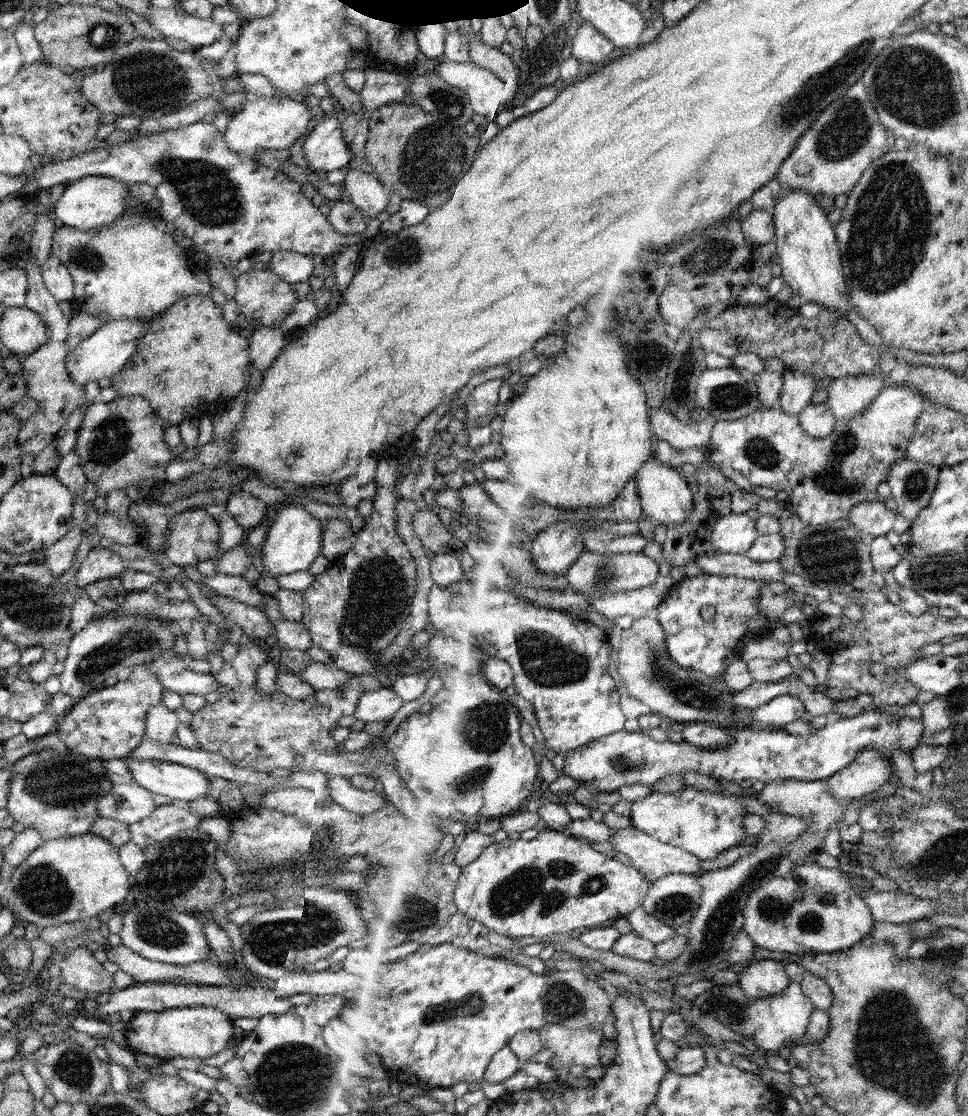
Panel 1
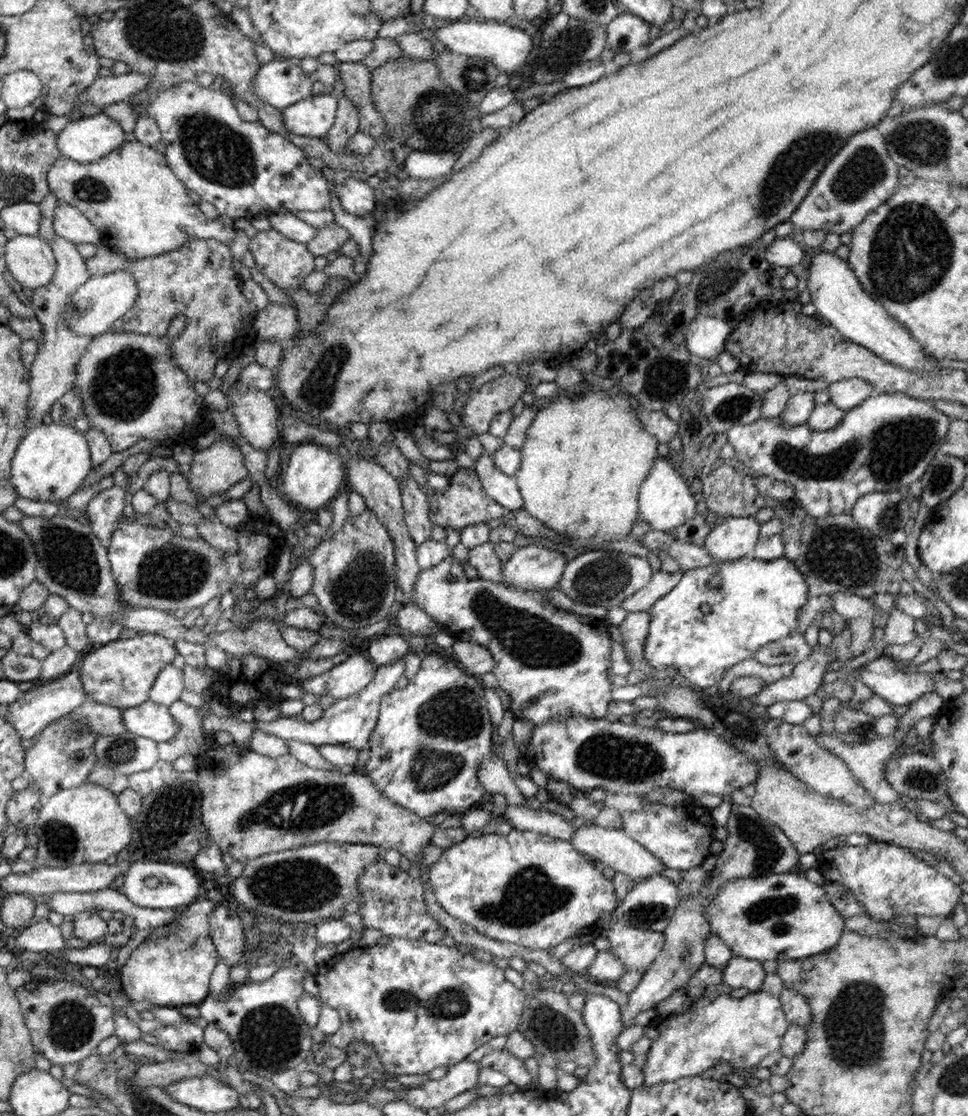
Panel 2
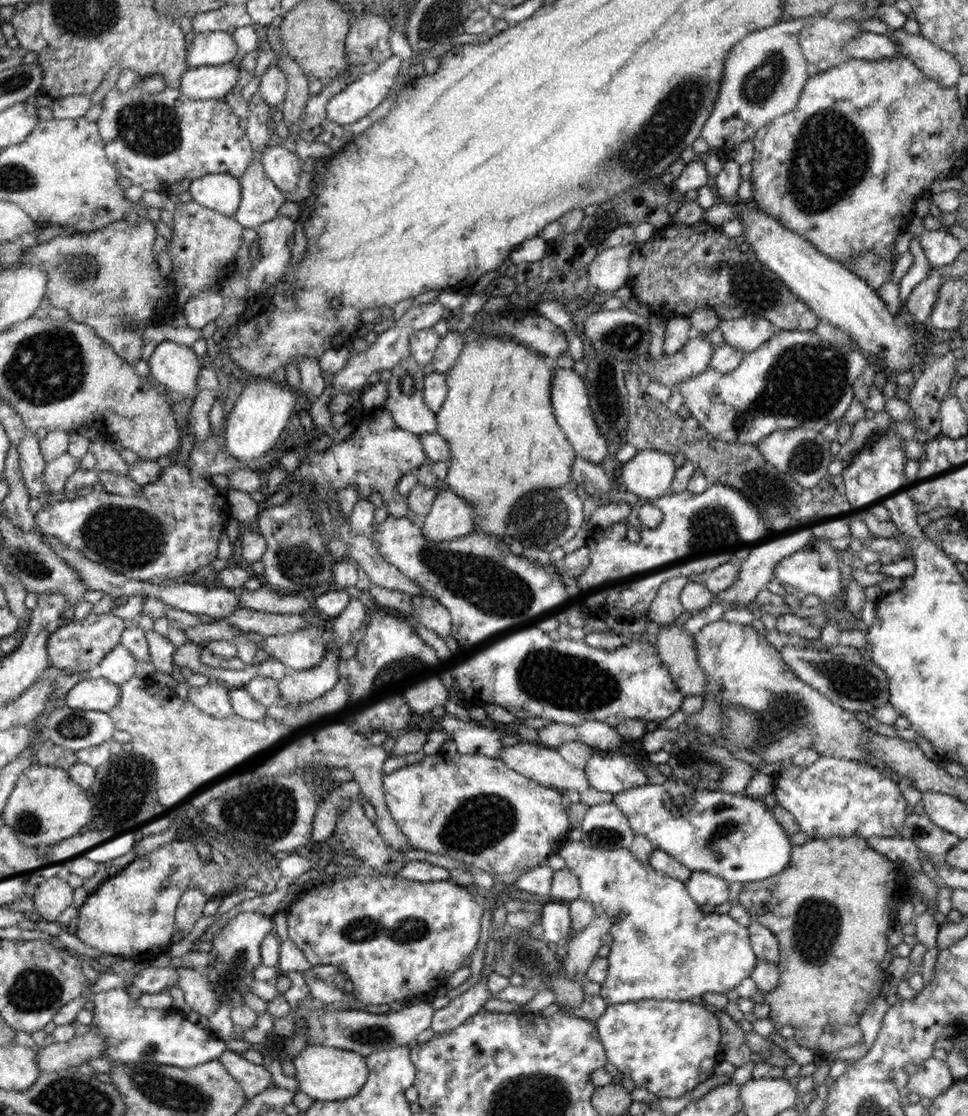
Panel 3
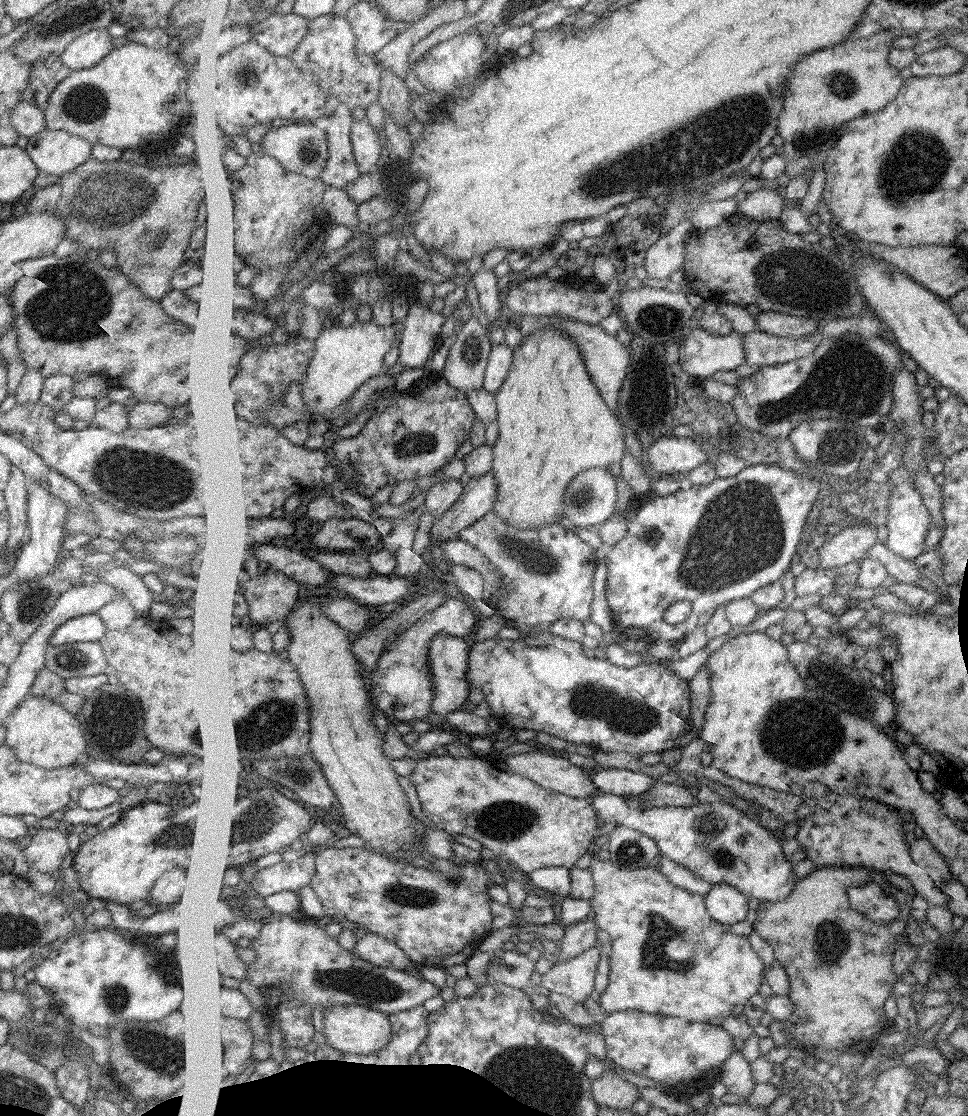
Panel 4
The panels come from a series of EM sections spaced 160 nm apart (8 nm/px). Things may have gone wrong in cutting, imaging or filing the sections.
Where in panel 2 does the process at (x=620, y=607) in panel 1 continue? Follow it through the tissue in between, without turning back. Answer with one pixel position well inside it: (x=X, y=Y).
(x=662, y=583)

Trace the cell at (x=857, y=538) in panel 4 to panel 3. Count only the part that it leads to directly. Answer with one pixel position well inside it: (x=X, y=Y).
(x=759, y=569)

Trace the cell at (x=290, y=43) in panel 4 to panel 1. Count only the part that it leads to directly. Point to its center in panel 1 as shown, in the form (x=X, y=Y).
(x=325, y=149)

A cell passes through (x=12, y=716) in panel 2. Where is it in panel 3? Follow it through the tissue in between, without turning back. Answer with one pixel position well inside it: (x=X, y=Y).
(x=1, y=682)

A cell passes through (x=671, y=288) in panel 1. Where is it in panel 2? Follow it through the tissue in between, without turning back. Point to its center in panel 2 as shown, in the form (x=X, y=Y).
(x=706, y=338)

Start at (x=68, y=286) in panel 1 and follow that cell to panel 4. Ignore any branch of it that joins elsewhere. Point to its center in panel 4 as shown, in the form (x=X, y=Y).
(x=59, y=153)

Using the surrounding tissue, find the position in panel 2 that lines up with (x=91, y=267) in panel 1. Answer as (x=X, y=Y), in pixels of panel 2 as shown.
(x=104, y=204)

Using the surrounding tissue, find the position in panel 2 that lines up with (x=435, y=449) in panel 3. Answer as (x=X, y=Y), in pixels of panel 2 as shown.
(x=507, y=511)

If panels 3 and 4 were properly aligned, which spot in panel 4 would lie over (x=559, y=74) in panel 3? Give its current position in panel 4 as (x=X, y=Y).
(x=646, y=55)

